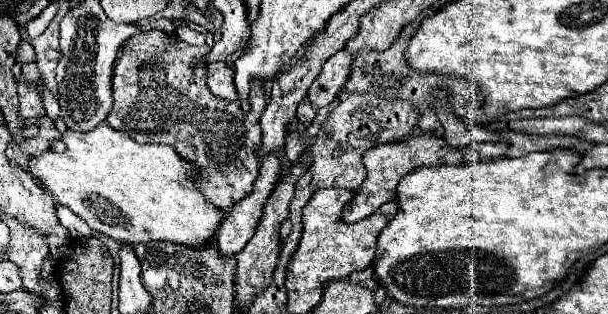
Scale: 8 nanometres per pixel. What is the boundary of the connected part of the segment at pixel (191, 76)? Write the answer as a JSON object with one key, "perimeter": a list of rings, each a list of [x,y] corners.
{"perimeter":[[[164,30],[132,36],[114,68],[114,106],[106,122],[134,140],[168,144],[182,158],[198,162],[200,190],[204,190],[204,196],[214,206],[228,212],[230,206],[250,194],[258,176],[258,150],[262,146],[258,120],[268,98],[252,94],[252,110],[244,114],[238,102],[214,96],[206,86],[208,64],[204,54],[208,52],[208,44],[190,46],[186,42],[170,42]]]}

